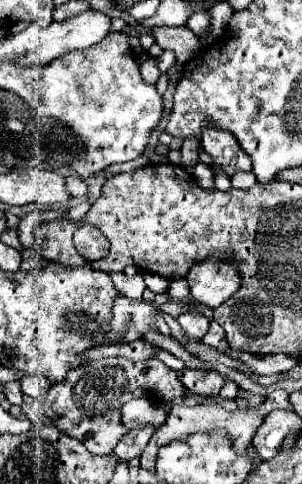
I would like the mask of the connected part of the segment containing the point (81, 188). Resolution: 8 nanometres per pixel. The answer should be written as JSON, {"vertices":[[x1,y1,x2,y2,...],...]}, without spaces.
{"vertices":[[67,181,67,190,72,197,83,197,89,192,86,181]]}

